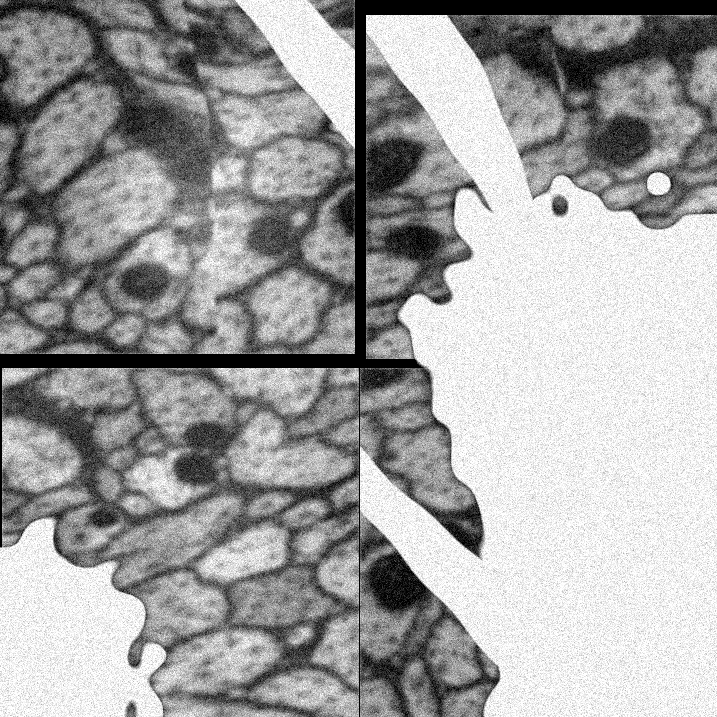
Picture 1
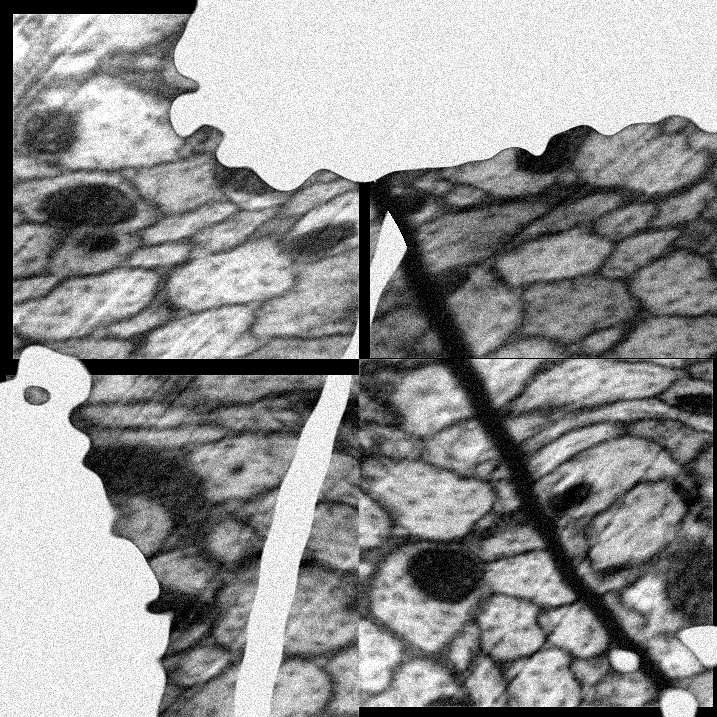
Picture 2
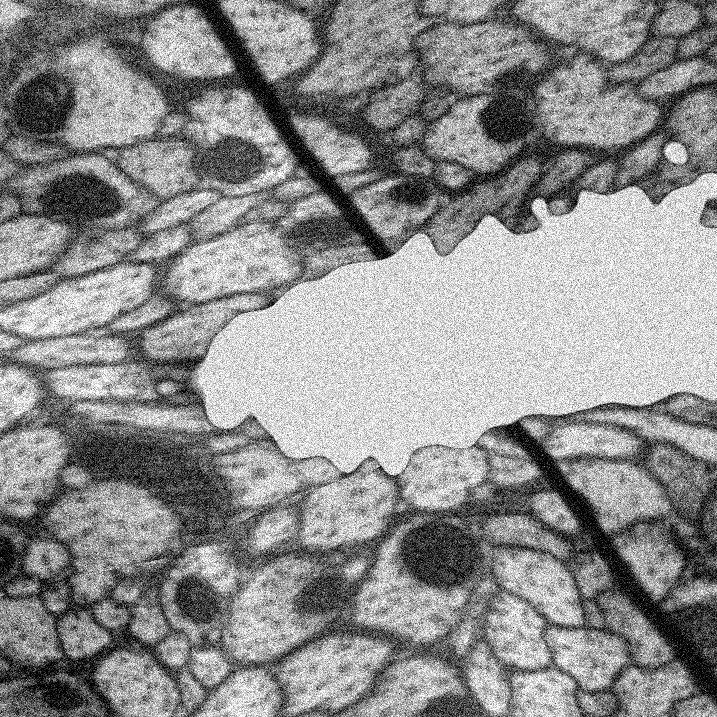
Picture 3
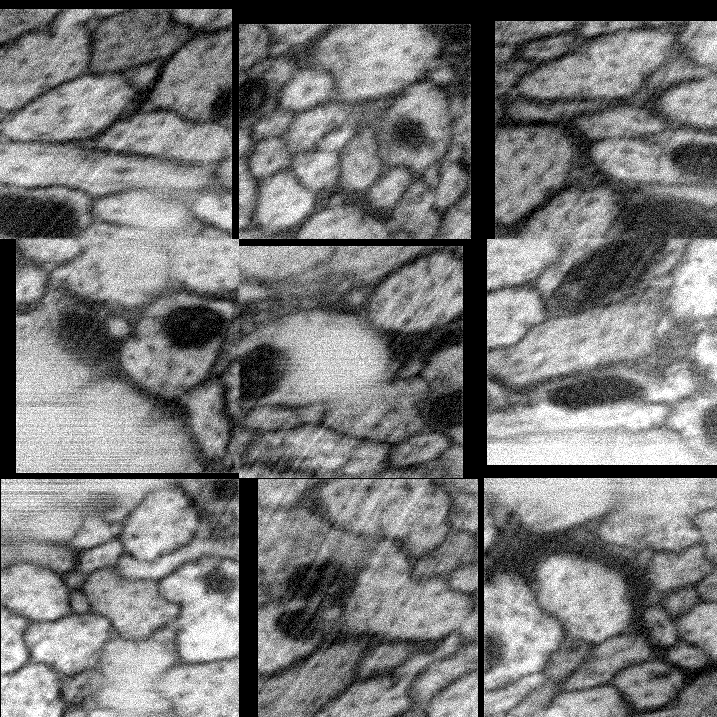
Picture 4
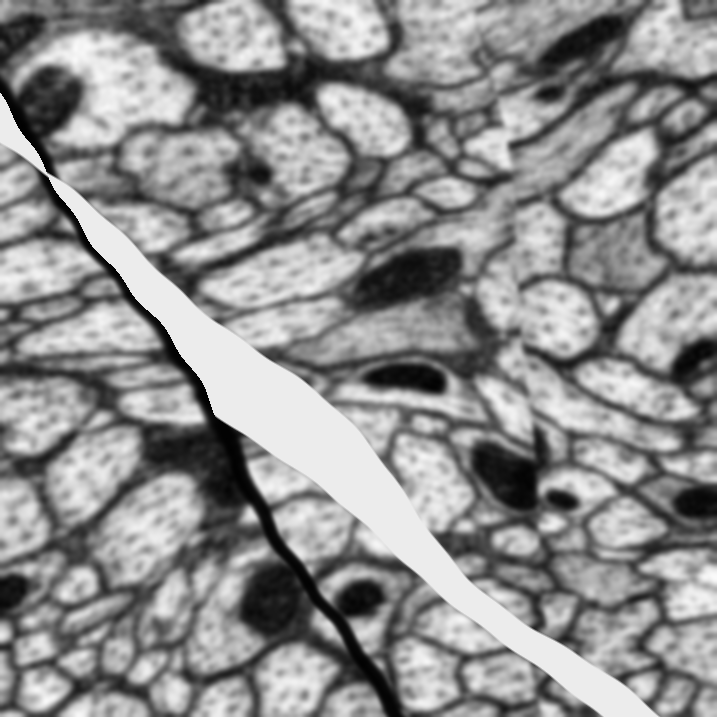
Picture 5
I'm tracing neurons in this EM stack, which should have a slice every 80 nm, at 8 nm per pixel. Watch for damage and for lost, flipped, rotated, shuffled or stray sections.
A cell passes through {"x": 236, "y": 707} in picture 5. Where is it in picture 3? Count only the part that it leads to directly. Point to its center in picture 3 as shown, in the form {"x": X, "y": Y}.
{"x": 234, "y": 714}

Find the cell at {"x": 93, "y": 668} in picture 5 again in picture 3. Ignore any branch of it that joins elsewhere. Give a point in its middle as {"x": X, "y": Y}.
{"x": 110, "y": 613}

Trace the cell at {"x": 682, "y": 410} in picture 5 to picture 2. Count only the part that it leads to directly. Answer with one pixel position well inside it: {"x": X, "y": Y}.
{"x": 581, "y": 383}

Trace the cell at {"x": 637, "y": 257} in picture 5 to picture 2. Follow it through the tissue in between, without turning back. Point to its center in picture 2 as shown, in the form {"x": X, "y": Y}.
{"x": 569, "y": 310}

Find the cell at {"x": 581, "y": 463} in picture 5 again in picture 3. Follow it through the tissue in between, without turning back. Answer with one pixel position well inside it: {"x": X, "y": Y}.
{"x": 572, "y": 440}

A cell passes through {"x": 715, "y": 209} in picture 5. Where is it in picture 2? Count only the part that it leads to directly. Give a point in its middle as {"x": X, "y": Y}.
{"x": 676, "y": 285}

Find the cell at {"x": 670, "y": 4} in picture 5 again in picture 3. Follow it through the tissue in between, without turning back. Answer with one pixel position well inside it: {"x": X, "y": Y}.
{"x": 574, "y": 104}

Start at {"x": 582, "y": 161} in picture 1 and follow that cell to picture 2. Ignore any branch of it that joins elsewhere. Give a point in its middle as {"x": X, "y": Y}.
{"x": 180, "y": 187}

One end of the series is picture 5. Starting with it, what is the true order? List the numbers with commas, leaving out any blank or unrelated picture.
5, 4, 1, 3, 2

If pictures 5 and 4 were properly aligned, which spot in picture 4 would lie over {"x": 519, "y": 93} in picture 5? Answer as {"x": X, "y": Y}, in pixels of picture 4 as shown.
{"x": 277, "y": 612}

